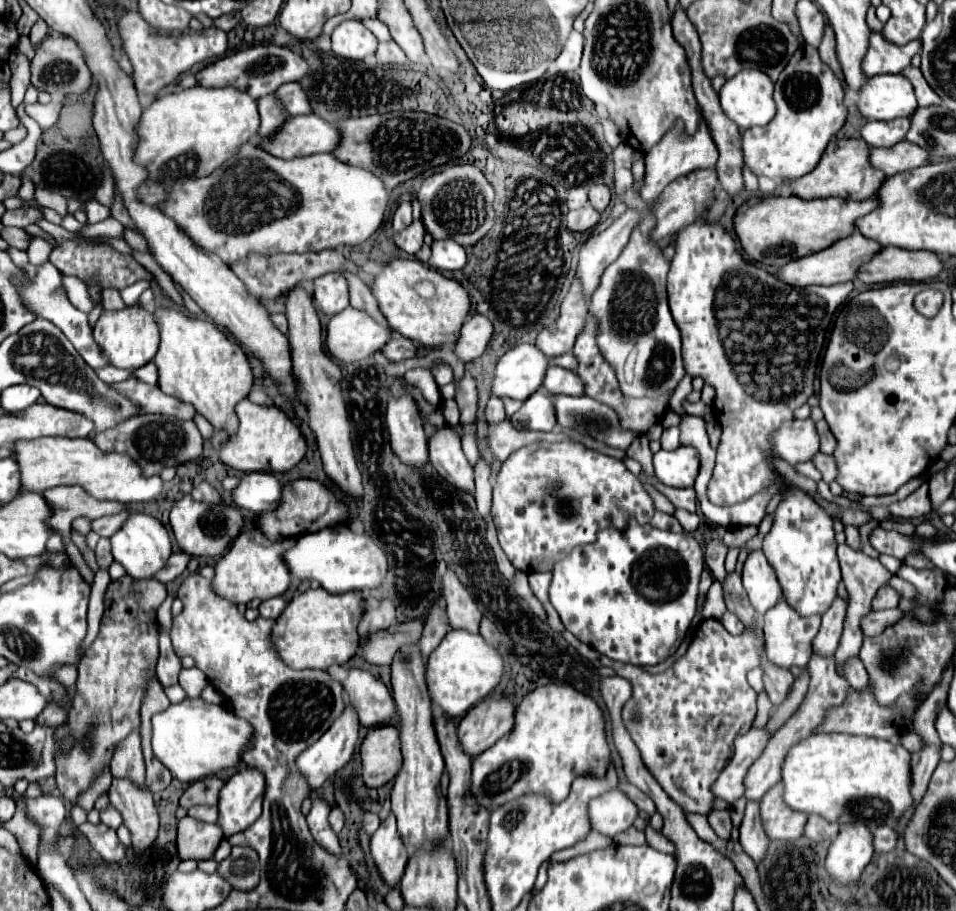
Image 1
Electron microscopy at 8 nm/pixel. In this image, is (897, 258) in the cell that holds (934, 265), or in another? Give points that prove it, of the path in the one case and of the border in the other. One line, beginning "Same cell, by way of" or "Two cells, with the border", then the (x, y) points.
Same cell, by way of (916, 264)

